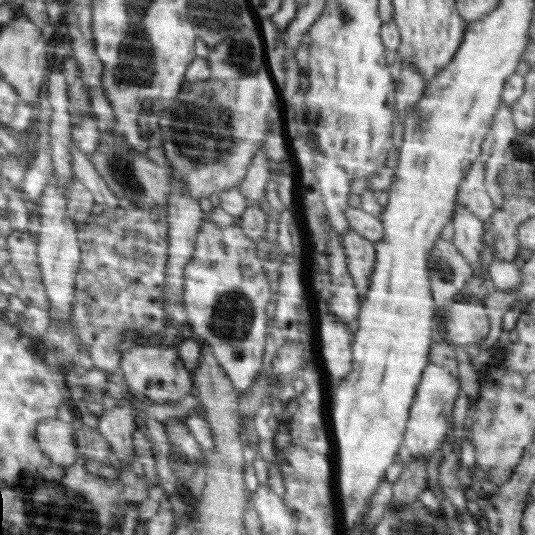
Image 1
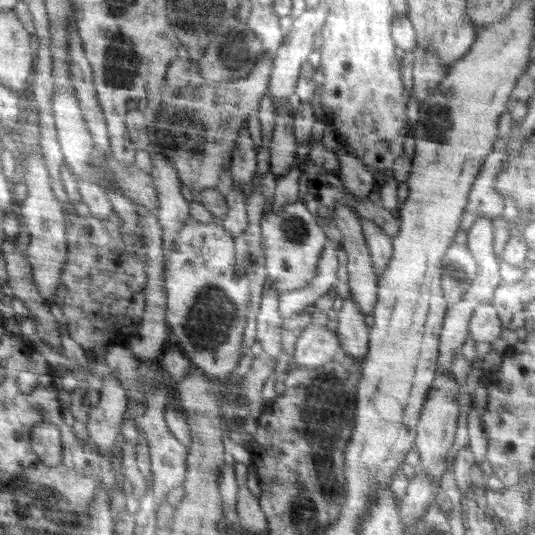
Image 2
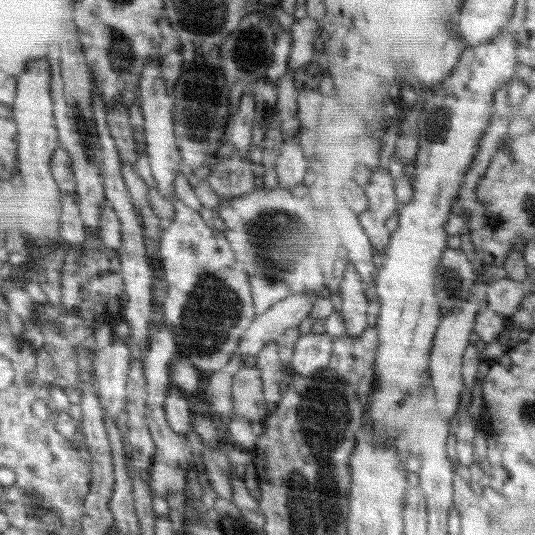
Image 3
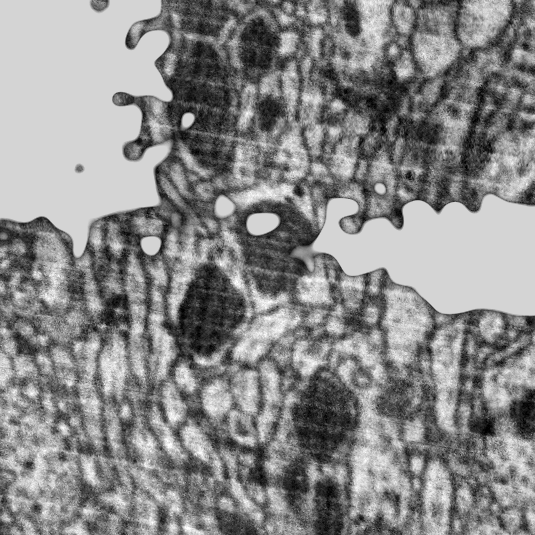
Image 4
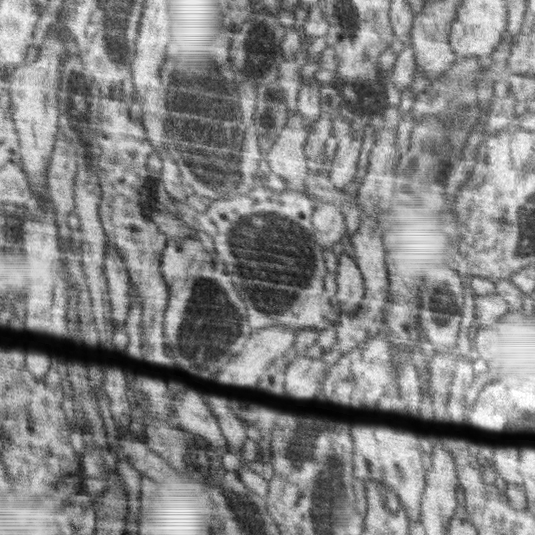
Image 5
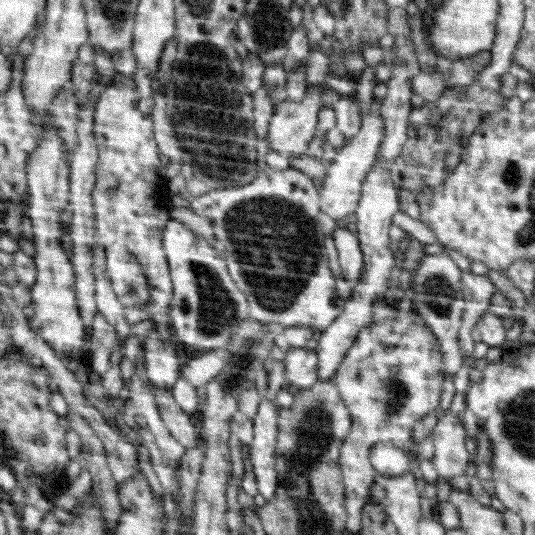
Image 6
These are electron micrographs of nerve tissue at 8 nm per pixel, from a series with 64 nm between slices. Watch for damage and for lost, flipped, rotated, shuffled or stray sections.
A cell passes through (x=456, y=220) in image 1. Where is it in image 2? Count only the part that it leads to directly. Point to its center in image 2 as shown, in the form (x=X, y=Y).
(x=455, y=332)

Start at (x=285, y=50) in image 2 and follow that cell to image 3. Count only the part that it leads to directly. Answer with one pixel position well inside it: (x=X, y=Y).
(x=304, y=32)

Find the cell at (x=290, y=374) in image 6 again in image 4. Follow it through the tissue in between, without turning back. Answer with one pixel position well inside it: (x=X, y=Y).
(x=310, y=356)

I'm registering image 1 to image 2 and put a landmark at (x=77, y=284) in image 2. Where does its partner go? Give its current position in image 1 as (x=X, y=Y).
(x=88, y=282)

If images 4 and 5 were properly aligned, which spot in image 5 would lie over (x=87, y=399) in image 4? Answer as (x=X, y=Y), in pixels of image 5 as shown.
(x=92, y=371)

